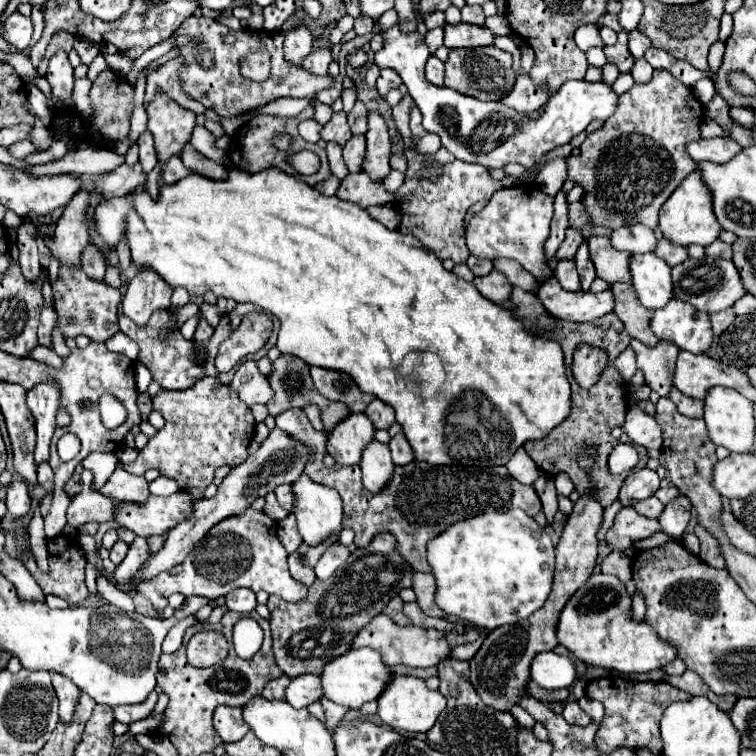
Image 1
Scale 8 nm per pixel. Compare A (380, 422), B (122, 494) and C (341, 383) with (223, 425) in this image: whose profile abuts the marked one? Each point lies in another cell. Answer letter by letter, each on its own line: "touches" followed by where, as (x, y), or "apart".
A: apart
B: touches (129, 471)
C: apart

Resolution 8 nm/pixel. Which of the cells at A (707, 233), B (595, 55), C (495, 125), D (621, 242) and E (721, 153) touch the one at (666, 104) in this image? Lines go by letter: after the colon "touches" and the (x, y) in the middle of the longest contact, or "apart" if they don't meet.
A: touches (671, 194)
B: apart
C: touches (615, 109)
D: touches (635, 224)
E: touches (689, 153)

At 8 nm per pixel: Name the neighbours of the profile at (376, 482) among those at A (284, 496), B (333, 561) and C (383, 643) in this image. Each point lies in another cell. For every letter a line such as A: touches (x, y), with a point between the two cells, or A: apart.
A: apart
B: apart
C: apart

